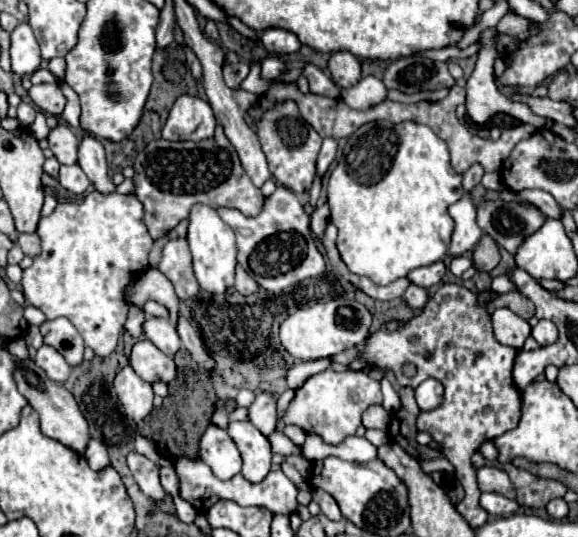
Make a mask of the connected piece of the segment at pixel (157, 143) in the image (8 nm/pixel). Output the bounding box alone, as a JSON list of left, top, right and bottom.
[134,127,264,239]

